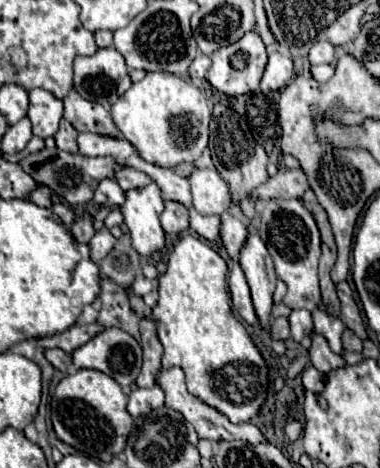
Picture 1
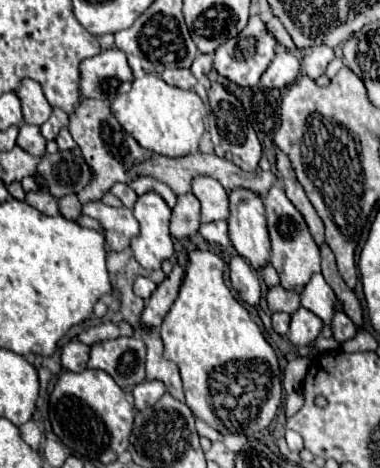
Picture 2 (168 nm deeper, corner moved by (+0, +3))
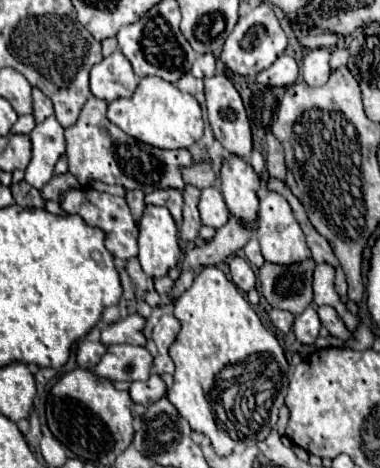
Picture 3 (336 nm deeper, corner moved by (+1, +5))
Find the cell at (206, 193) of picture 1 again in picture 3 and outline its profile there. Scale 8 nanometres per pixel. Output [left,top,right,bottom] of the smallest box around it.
[198,187,230,229]

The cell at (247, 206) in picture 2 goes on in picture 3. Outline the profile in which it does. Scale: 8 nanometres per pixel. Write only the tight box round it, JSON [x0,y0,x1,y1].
[220,155,260,227]

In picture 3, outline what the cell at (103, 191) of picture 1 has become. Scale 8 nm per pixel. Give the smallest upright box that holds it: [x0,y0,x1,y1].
[126,189,146,219]

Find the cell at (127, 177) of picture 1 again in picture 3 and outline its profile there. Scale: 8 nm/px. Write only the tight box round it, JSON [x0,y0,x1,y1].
[146,189,182,225]

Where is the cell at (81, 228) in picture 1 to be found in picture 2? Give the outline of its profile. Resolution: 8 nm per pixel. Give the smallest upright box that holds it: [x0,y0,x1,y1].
[59,193,83,223]

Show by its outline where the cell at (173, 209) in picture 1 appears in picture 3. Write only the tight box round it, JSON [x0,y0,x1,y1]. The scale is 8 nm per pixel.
[180,185,202,241]

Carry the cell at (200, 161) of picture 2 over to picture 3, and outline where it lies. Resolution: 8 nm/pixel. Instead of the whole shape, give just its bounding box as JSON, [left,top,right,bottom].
[182,161,216,189]

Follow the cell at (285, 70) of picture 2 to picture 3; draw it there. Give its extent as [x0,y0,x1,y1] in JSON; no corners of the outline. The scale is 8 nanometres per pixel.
[256,55,298,87]

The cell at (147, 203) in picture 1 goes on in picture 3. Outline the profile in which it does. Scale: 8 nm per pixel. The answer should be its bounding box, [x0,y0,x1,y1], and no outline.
[138,205,182,279]

